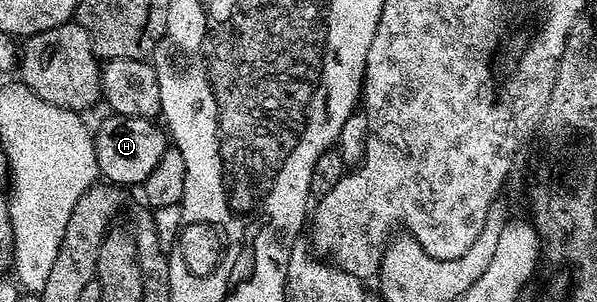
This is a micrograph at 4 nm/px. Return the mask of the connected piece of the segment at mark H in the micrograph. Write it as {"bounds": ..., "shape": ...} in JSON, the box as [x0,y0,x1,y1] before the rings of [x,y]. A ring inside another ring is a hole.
{"bounds":[93,114,168,186],"shape":[[[110,114],[107,117],[93,133],[98,171],[109,183],[119,186],[127,186],[126,184],[140,186],[168,146],[167,133],[159,125],[158,129],[154,122],[139,116]]]}

